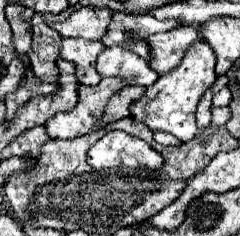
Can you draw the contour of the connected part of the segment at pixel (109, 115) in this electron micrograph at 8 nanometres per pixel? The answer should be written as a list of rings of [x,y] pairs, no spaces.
[[[130,86],[130,88],[124,88],[120,94],[112,96],[104,110],[104,116],[96,128],[102,128],[104,124],[120,120],[120,118],[128,118],[132,100],[140,100],[140,96],[144,96],[144,92],[146,92],[144,86]]]

